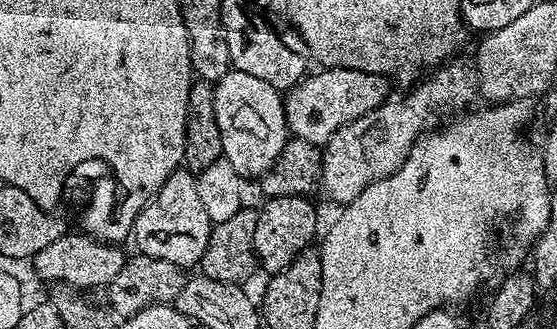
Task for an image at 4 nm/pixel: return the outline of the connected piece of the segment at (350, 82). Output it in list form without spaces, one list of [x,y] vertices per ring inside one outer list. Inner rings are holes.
[[[329,66],[309,72],[301,78],[298,85],[283,95],[285,124],[291,137],[301,138],[310,144],[323,147],[325,142],[346,124],[374,112],[384,102],[389,101],[389,79],[383,74],[358,72],[341,66]]]

